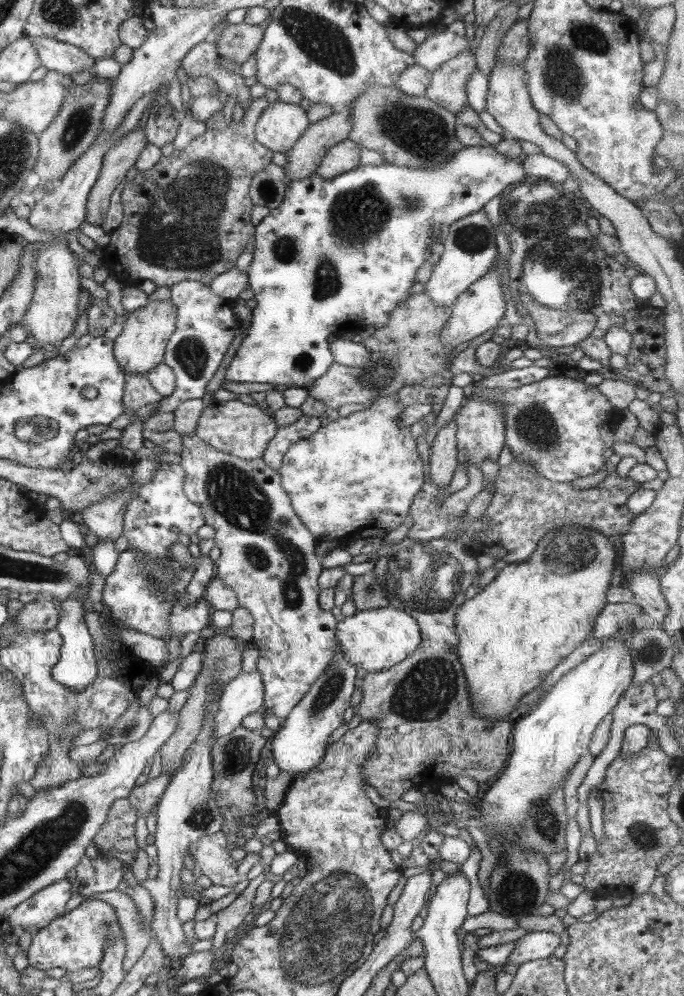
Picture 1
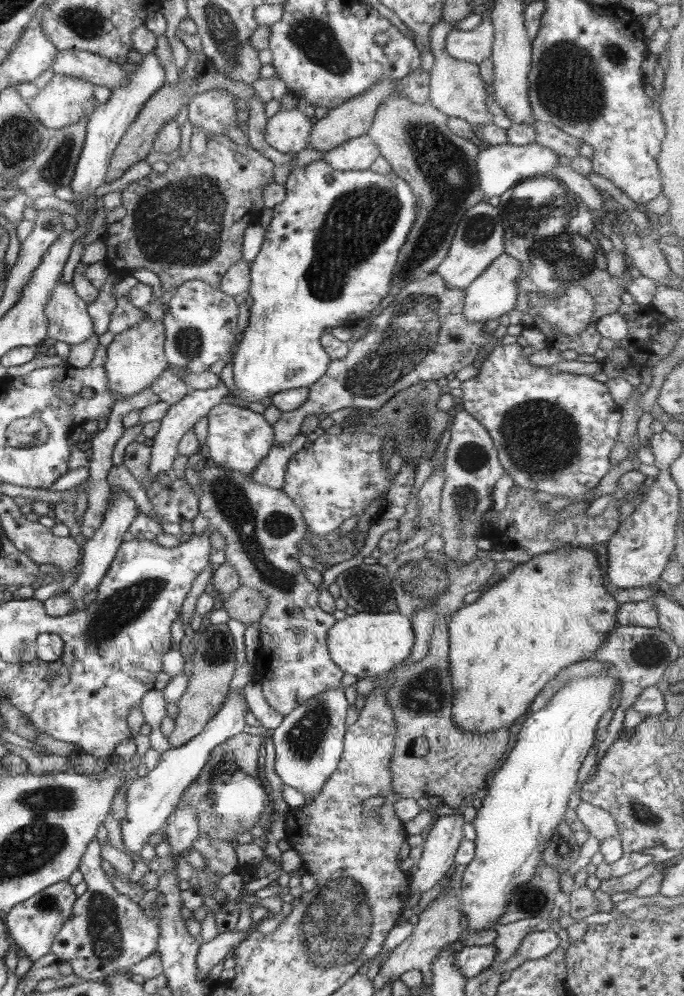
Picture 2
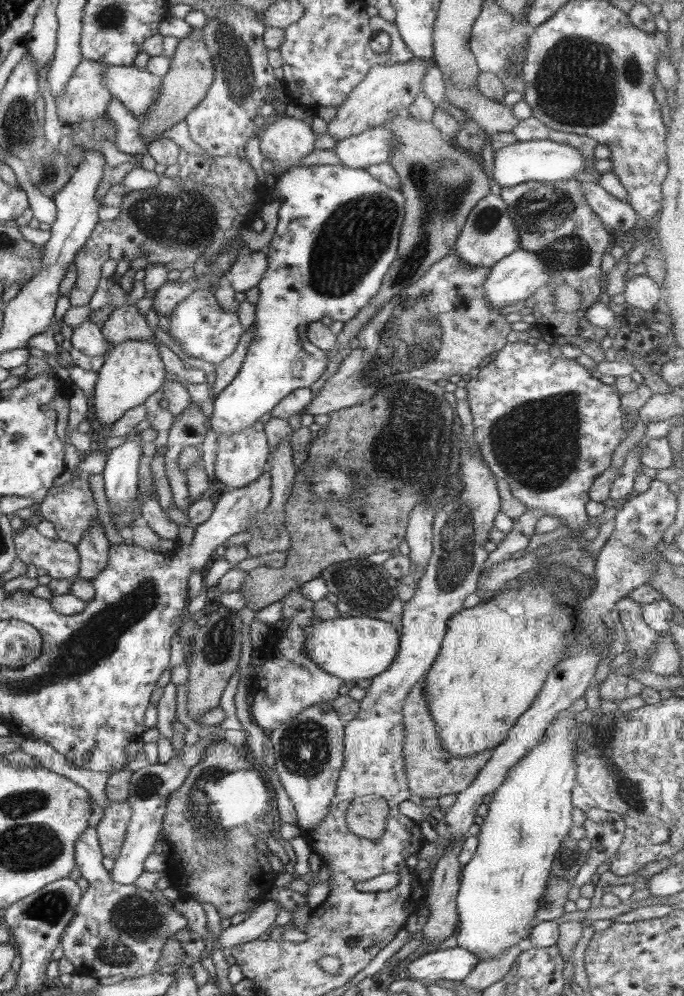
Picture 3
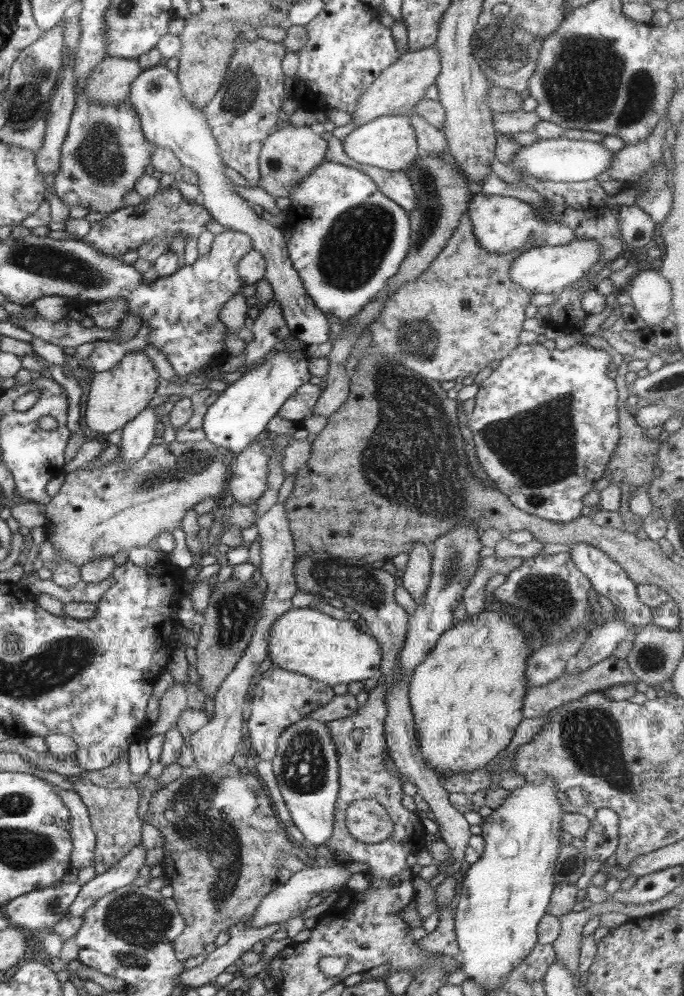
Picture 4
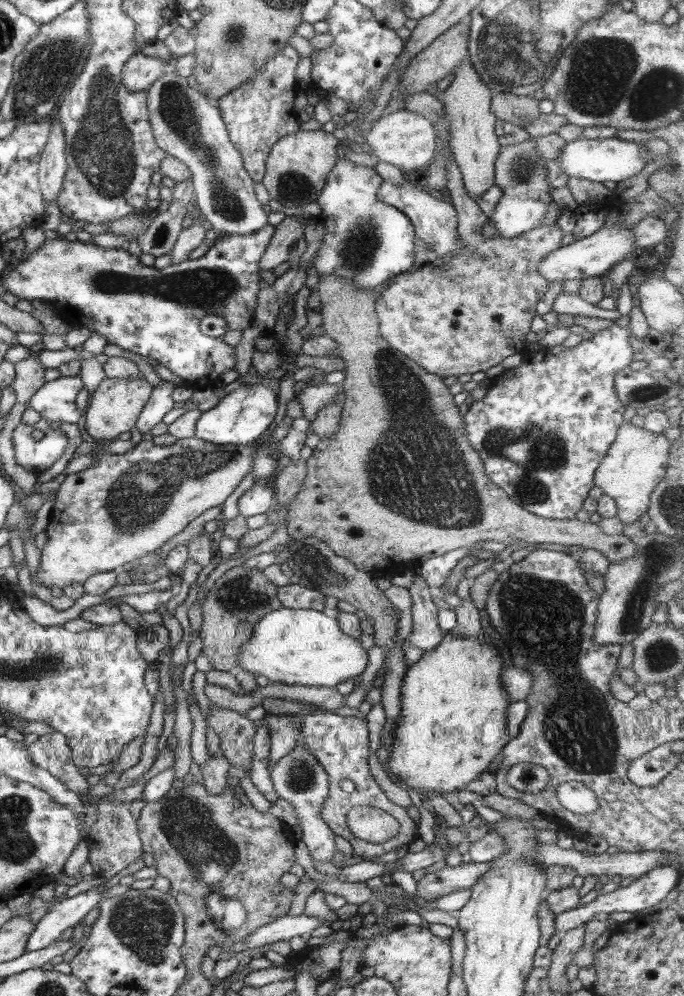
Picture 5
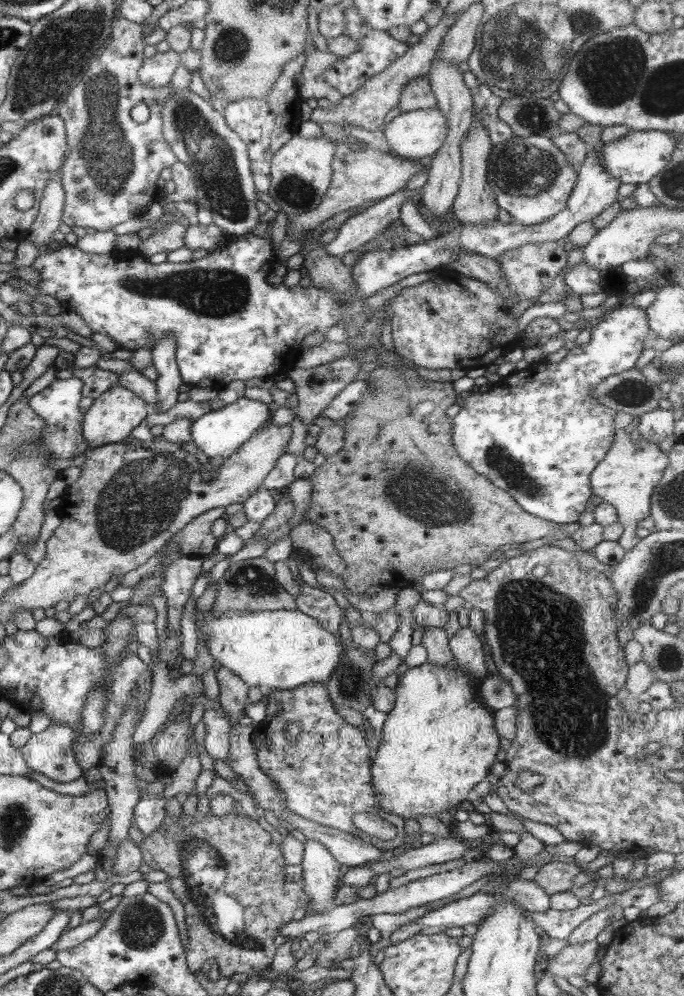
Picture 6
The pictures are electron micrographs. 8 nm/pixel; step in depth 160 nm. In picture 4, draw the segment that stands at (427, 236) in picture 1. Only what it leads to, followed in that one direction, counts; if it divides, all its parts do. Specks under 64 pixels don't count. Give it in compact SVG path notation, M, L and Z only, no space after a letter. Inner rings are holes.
M566 137L552 138L552 140L540 140L530 146L524 146L514 159L508 163L514 167L515 172L521 174L526 171L540 180L552 182L584 182L595 179L602 172L607 172L614 152L607 150L598 142L569 140ZM324 162L322 165L317 166L306 178L299 182L288 196L291 199L291 205L287 209L288 217L285 222L287 229L287 249L289 257L293 262L294 268L299 272L300 278L306 294L314 301L314 304L322 312L330 312L338 320L350 319L358 314L365 304L368 304L376 295L386 287L386 282L390 280L400 268L402 262L408 254L410 248L410 233L411 233L411 220L409 214L402 207L398 206L396 202L390 200L378 188L378 185L370 178L365 172L356 168L356 164L344 165L338 162ZM292 336L279 342L269 354L267 361L252 371L244 372L244 375L220 392L218 399L207 407L203 418L202 430L206 439L219 447L227 448L232 453L242 452L255 440L266 435L266 426L272 420L282 405L290 398L299 386L309 382L312 375L308 370L308 362L311 357L306 354L307 346L304 344L302 353L298 356L286 355L288 349L284 342L292 339Z

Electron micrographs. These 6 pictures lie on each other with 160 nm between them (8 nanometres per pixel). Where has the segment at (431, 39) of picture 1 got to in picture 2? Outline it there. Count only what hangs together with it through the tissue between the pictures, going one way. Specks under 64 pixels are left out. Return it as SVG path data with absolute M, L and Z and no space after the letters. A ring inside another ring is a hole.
M489 14L474 30L452 30L444 42L446 54L457 60L480 65L492 55L492 42L494 41L494 24Z

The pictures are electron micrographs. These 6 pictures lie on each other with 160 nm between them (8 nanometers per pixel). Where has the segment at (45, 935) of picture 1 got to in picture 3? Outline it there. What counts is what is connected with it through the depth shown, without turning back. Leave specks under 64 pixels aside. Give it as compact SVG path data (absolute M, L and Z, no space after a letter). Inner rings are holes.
M88 825L75 842L75 861L81 877L90 885L65 928L60 944L63 956L74 965L75 973L96 979L154 975L160 969L158 962L165 942L178 930L187 929L187 919L174 907L158 902L152 891L114 882L102 865L104 857L97 830Z

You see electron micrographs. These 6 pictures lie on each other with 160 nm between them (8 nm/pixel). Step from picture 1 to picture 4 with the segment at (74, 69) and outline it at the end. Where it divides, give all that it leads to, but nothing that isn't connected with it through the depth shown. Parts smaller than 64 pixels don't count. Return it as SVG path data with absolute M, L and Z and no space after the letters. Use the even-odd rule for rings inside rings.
M166 65L142 70L130 87L128 101L138 113L139 121L146 140L153 146L172 150L178 161L198 174L199 202L208 210L212 218L226 226L228 230L243 232L251 236L253 249L260 251L267 262L264 278L270 282L275 298L281 304L283 317L287 322L290 336L304 343L324 344L330 340L330 323L325 314L314 304L304 290L299 272L294 268L288 254L287 240L280 223L265 220L252 209L252 204L244 199L235 189L235 184L224 173L218 144L214 140L211 126L208 124L203 109L199 109L184 98L176 74Z

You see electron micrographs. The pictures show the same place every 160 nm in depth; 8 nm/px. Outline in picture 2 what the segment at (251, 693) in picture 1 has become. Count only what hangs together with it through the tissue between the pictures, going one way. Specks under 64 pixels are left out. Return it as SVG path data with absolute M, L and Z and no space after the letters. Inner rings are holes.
M243 690L232 694L223 702L222 708L211 718L200 734L191 738L186 744L179 747L170 747L160 753L159 764L150 770L146 776L137 777L128 783L126 792L127 815L121 820L121 833L124 846L132 854L140 854L140 851L152 834L162 832L167 823L167 818L173 813L181 796L204 769L215 746L226 742L235 734L244 730L247 722L245 716L249 706L245 701Z

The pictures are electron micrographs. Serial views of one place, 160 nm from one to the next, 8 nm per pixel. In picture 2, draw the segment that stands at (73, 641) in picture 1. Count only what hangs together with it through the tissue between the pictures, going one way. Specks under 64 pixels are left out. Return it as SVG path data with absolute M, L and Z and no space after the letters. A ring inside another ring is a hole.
M111 486L112 495L114 495L114 500L112 500L112 505L108 508L105 517L103 518L102 525L100 529L96 531L92 539L84 541L82 545L82 552L80 558L79 569L82 573L78 575L76 582L66 591L75 602L71 612L75 610L80 610L84 608L84 603L82 598L85 594L88 594L91 590L97 590L97 586L101 583L102 578L106 576L108 568L114 556L118 553L118 548L122 545L123 536L126 532L131 529L132 522L136 519L136 511L138 511L138 506L136 502L131 498L131 495L124 490L122 487Z

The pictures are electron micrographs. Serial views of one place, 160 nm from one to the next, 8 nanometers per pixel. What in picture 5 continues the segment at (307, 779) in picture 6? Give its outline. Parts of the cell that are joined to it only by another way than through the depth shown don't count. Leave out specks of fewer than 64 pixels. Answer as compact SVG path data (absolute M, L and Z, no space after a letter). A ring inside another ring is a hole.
M313 709L306 714L296 714L299 733L293 744L303 746L316 757L329 779L328 796L323 800L319 817L326 821L335 836L342 836L353 846L358 860L368 860L386 852L408 846L419 838L418 823L410 818L408 809L392 803L370 773L368 755L370 752L367 721L362 717L341 716L326 709ZM355 806L373 806L391 814L400 824L400 834L386 843L372 844L358 840L347 825L347 812Z

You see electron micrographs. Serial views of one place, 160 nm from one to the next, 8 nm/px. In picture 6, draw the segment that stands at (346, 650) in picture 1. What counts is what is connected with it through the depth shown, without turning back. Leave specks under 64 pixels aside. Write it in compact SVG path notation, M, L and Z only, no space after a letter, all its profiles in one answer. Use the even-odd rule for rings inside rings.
M211 609L201 613L195 610L196 616L196 635L202 637L206 635L206 648L212 655L212 658L231 670L250 687L258 686L262 689L280 689L292 690L300 685L309 682L319 682L324 684L330 678L330 673L336 668L336 665L343 657L344 645L332 635L330 631L322 627L316 619L311 618L298 610L263 610L263 611L234 611L216 616Z

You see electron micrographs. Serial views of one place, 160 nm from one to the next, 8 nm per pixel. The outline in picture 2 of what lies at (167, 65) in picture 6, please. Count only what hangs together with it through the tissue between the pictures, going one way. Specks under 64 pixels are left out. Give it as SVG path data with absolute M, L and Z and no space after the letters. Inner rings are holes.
M52 74L46 87L27 102L35 117L52 130L78 122L98 103L90 82L62 74Z

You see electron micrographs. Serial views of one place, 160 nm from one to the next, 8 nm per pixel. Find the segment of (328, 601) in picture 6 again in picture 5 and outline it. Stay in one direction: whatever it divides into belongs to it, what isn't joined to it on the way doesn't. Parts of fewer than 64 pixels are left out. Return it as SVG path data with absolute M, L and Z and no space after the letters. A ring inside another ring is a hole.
M290 582L278 589L278 598L283 607L294 610L317 610L327 615L331 612L324 605L327 596L319 590L302 586L297 582Z

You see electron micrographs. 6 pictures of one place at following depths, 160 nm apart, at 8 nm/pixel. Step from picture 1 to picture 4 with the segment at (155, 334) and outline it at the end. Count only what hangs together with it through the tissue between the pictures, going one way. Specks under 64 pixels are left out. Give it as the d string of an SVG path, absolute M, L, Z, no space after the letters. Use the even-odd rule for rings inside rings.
M144 349L128 353L112 370L95 373L86 400L86 426L100 434L110 434L123 429L127 422L149 406L150 400L156 395L158 377L160 376Z

